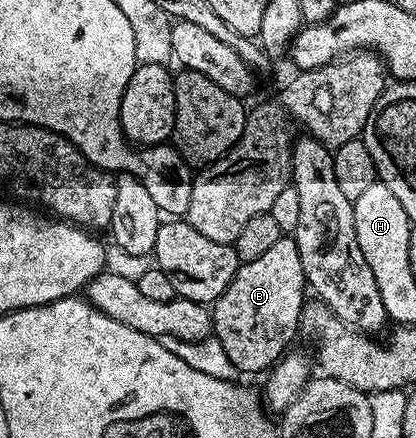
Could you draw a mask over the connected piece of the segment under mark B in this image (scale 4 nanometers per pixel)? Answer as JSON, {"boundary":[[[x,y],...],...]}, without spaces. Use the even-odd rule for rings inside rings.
{"boundary":[[[281,236],[277,240],[277,244],[273,244],[273,248],[268,248],[262,256],[257,256],[257,260],[240,265],[229,288],[225,288],[225,292],[213,303],[211,310],[213,337],[220,342],[227,357],[240,372],[263,369],[266,371],[284,357],[285,351],[288,349],[286,346],[294,340],[295,334],[297,338],[300,333],[299,317],[305,301],[303,292],[305,293],[305,281],[301,259],[298,256],[297,244],[291,236]]]}

